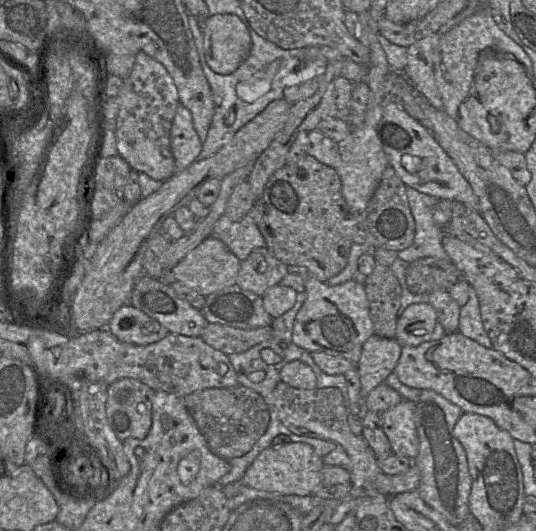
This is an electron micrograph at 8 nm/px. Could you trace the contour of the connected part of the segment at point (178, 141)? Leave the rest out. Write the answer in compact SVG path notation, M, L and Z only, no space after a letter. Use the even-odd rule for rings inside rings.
M181 104L172 122L170 143L177 171L186 169L197 160L203 147L194 128L190 110Z

